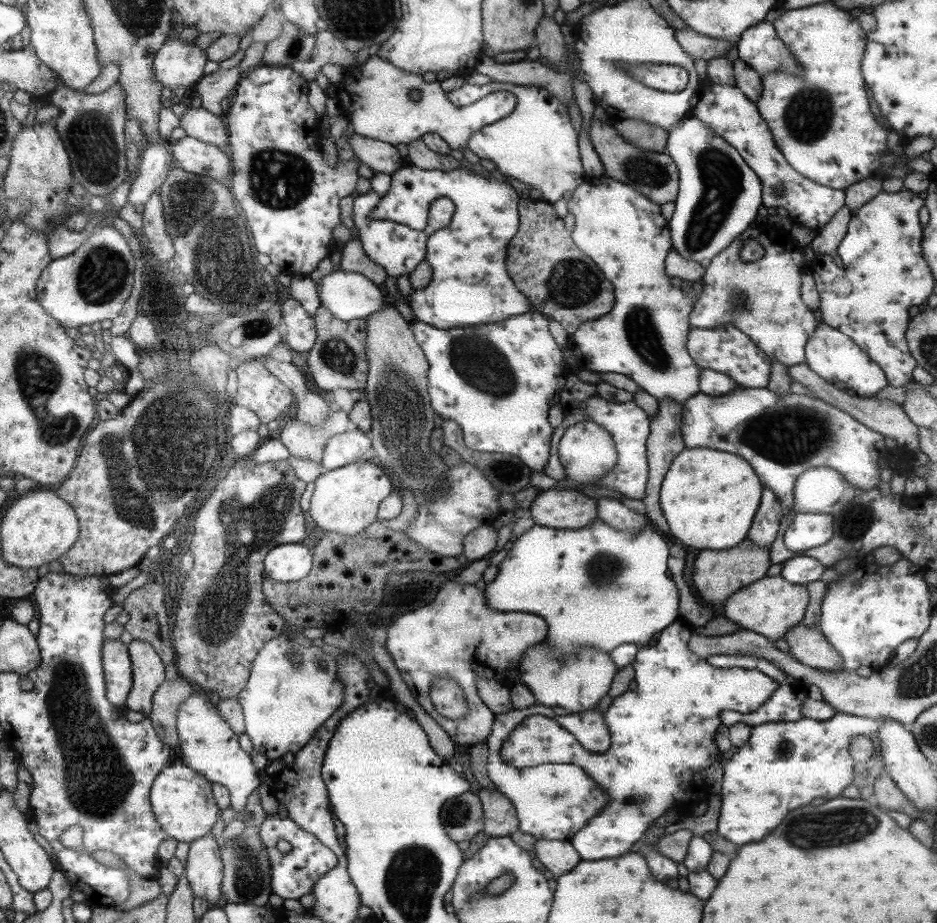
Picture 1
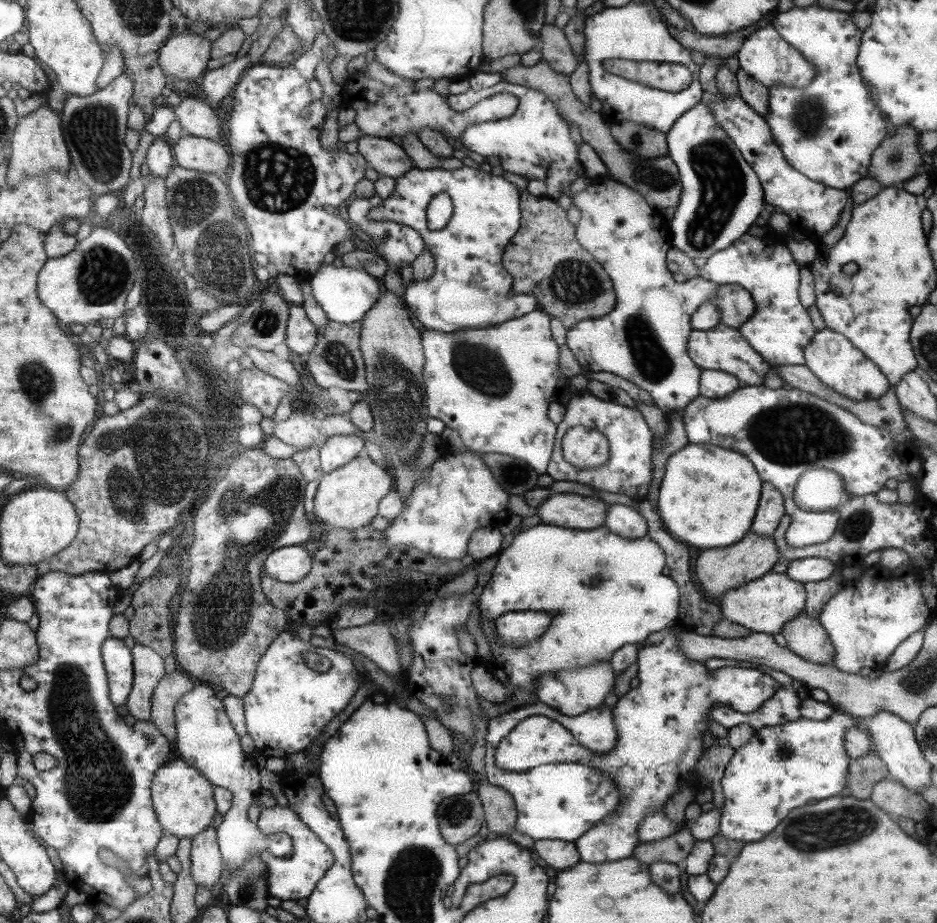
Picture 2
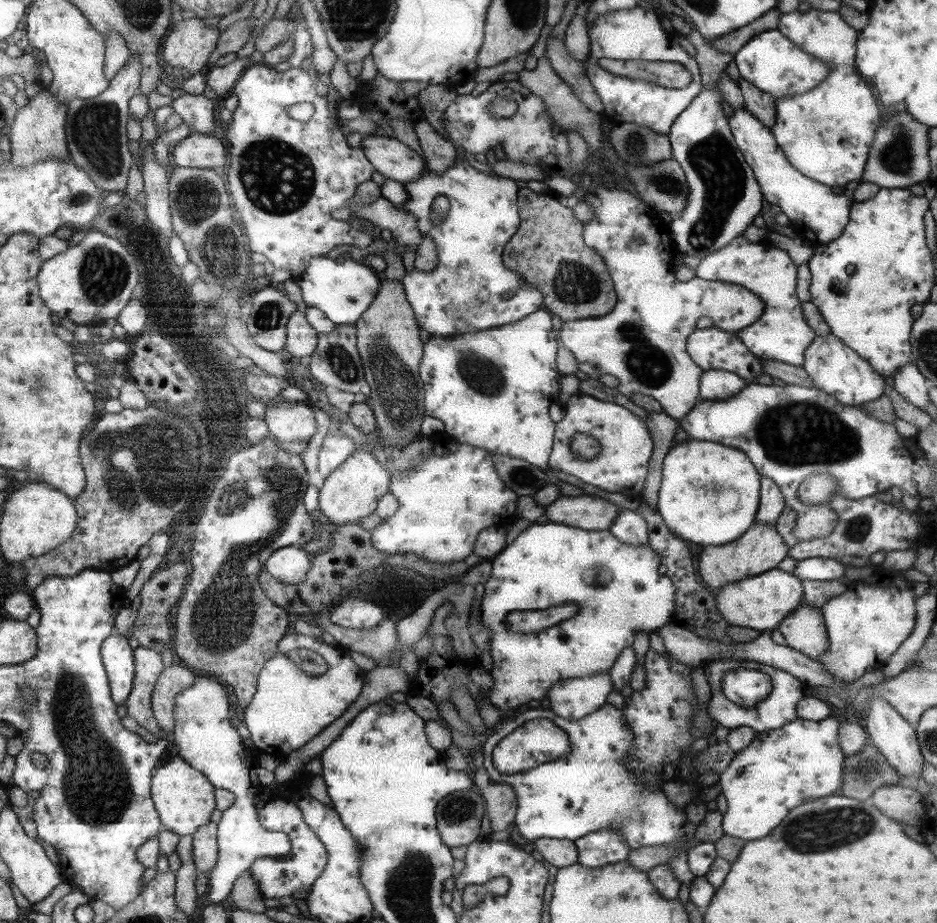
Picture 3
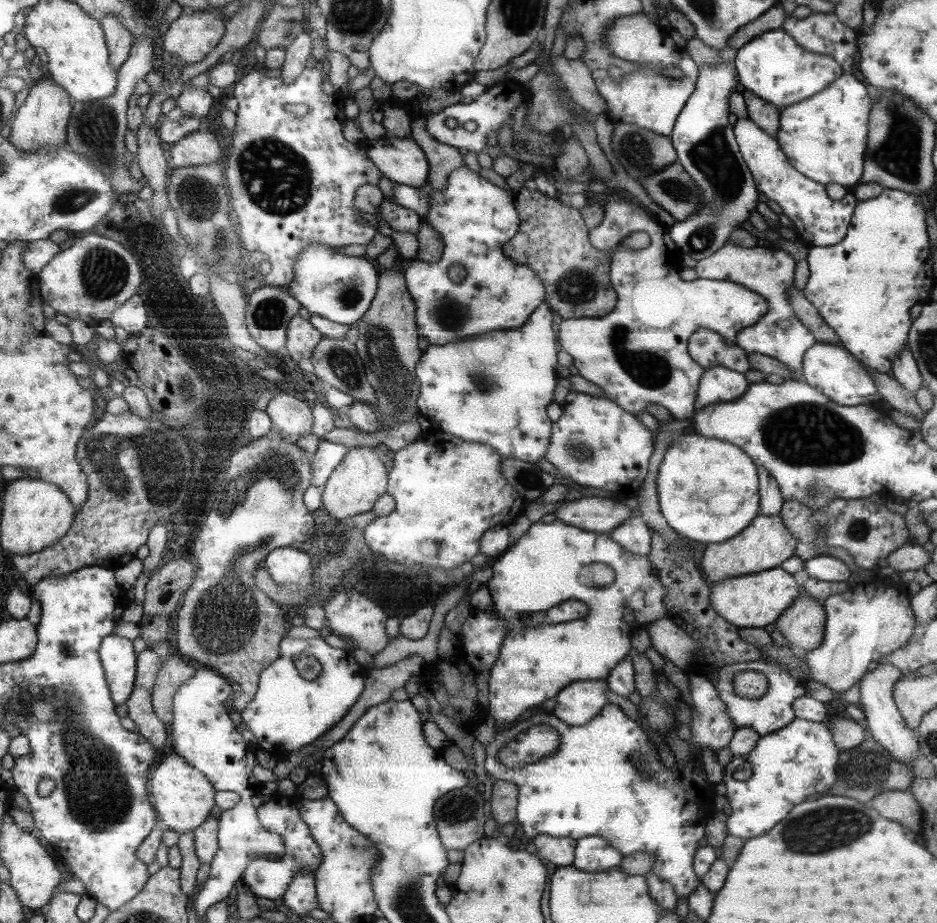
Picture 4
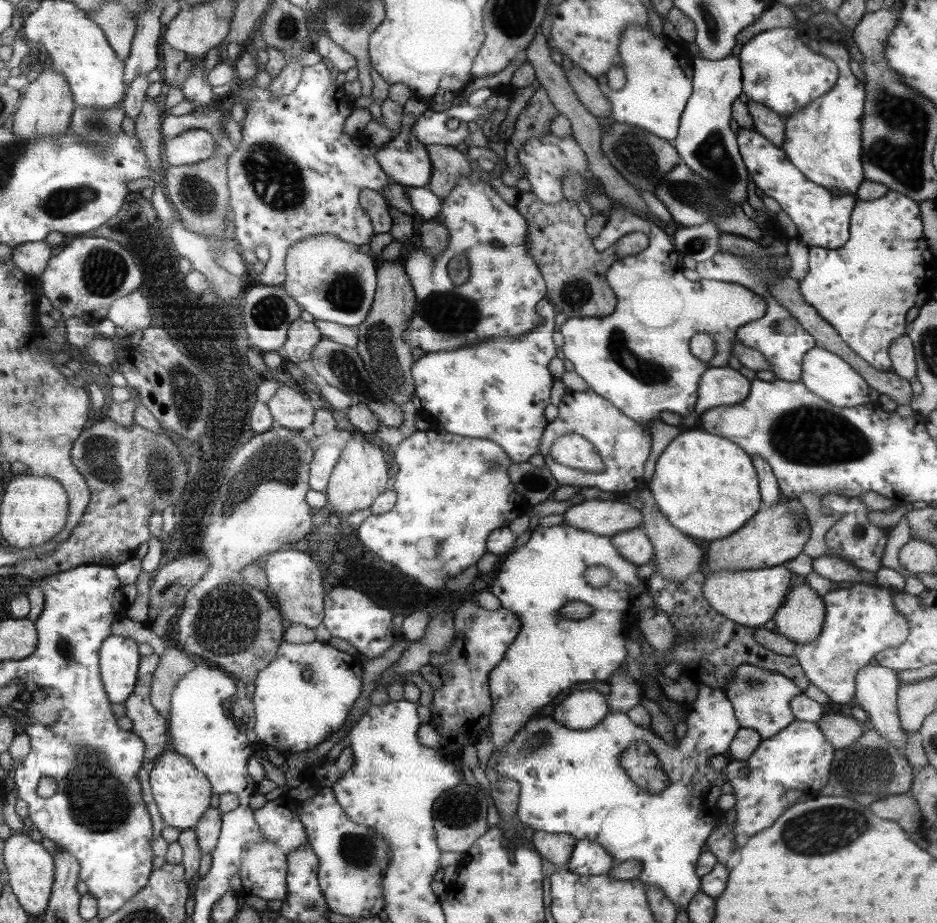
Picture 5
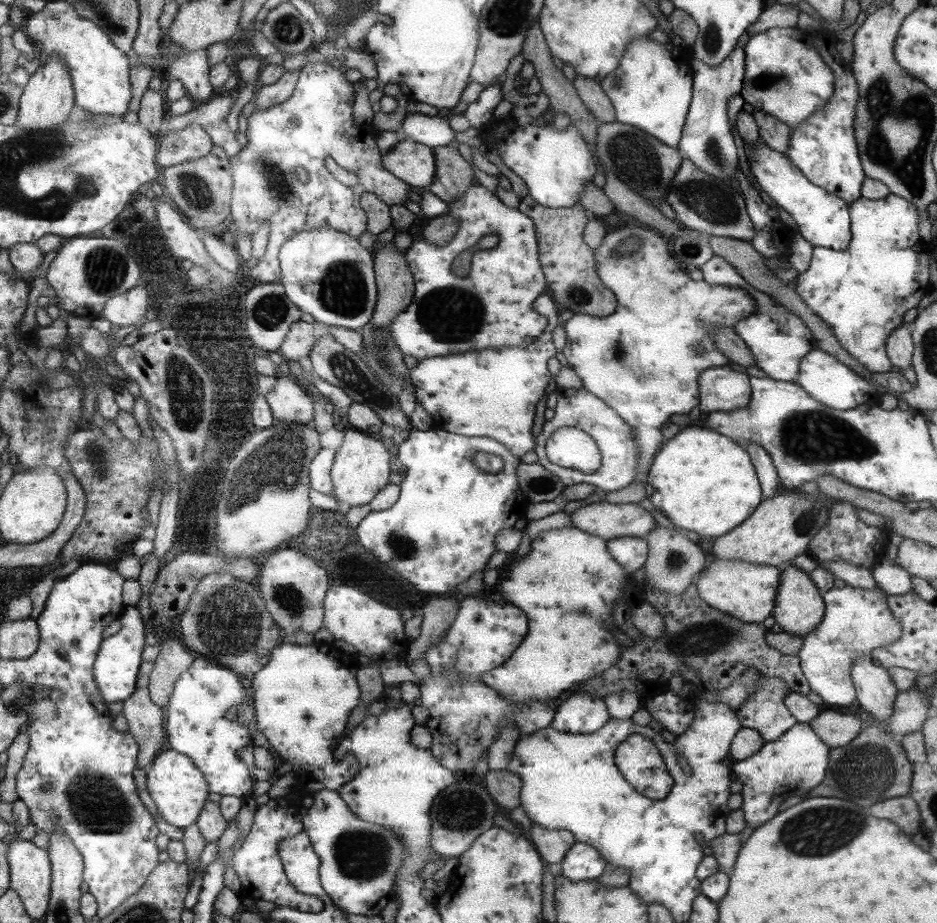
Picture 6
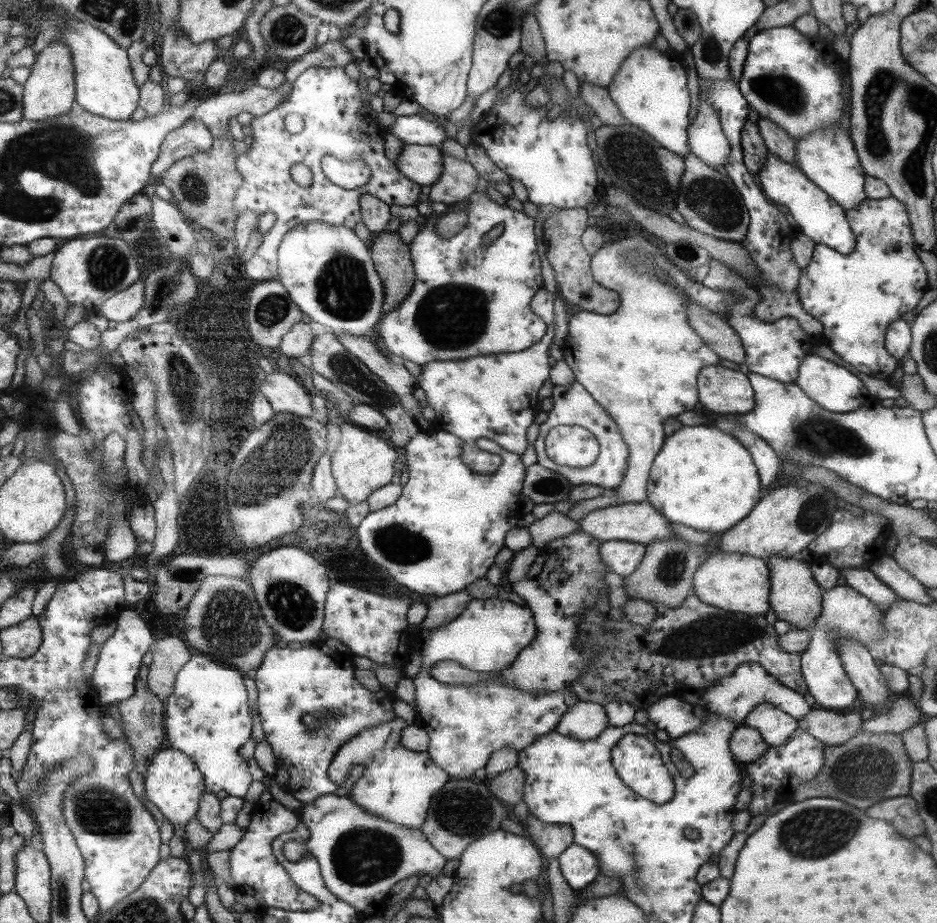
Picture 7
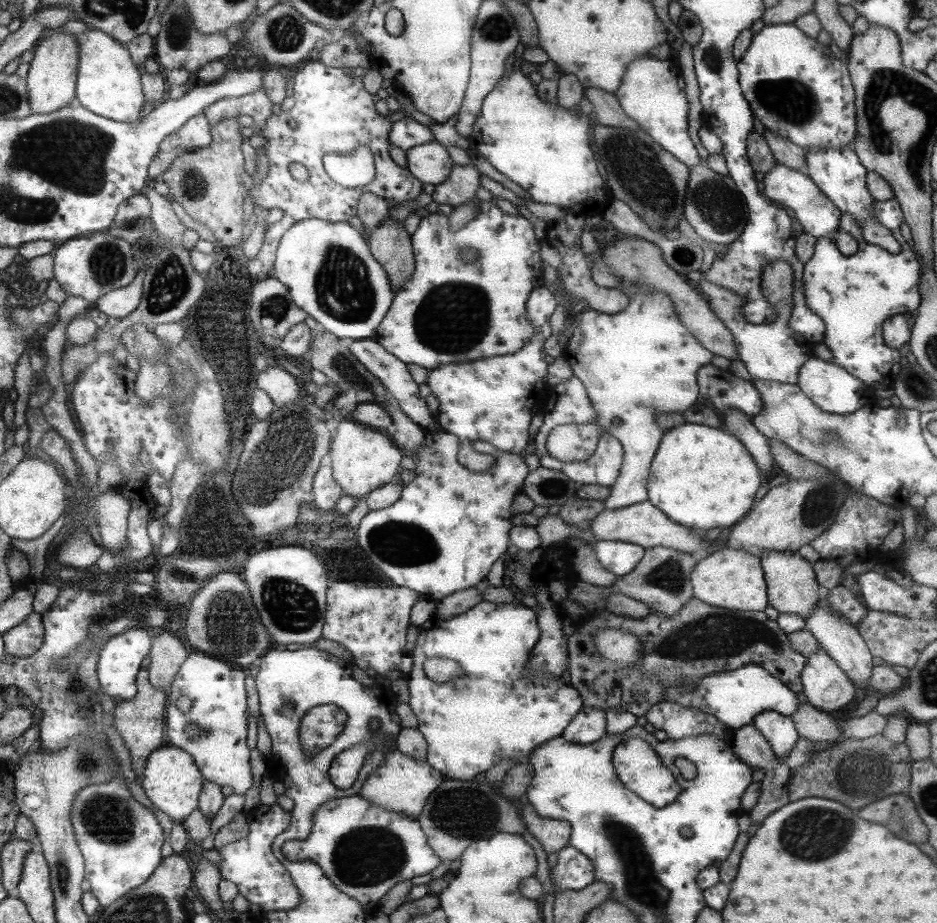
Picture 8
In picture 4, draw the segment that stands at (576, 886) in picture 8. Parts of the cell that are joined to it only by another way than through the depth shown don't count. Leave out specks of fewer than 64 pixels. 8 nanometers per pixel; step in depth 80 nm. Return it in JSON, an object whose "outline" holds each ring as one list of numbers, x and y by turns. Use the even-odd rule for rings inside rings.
{"outline":[[591,835,576,841,575,860,572,865,577,870,603,872,619,866,622,860,620,850,614,849,607,840]]}

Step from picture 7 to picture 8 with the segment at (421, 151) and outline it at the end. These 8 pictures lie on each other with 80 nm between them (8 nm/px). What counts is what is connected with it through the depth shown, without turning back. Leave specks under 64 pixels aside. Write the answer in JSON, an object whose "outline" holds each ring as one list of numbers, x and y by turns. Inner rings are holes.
{"outline":[[436,141,413,147,406,152,407,171,424,186,430,188,447,180,452,173,447,152]]}

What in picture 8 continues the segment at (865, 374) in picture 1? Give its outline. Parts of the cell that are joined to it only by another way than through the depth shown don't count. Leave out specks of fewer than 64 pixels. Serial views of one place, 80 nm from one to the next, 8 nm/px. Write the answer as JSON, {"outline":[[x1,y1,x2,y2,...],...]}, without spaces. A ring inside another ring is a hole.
{"outline":[[816,356,809,357,800,366,796,385,821,410,829,411,831,414,851,414,862,406,873,403,875,400,875,393,864,382,855,378,840,366,829,361,823,361]]}

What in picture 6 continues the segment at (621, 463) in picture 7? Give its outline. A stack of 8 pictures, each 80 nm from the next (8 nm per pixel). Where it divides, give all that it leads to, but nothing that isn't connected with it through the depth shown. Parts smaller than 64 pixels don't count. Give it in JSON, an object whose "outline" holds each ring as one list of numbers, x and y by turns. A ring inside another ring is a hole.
{"outline":[[555,387,555,393,557,401,553,409,554,415,541,426,541,432,537,435,536,445,533,447,533,452,538,456,538,463,557,475,565,487,583,483,594,486,599,493,609,493,627,488,636,478,634,474,636,474,638,459,638,446,632,428,620,418,620,415,608,403,597,398,588,390],[565,427,578,429,594,441,596,453,600,455,600,458,597,469,591,474,565,470,548,460,545,450,546,441,557,429]]}

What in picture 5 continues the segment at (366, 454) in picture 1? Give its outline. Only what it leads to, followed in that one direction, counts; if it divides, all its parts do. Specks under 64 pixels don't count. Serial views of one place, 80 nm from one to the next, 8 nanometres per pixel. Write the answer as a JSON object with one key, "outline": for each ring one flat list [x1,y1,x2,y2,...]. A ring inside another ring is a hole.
{"outline":[[319,446,313,454,313,462,309,462,309,476,307,485,312,490,321,492,328,486,328,478,332,473,336,462,340,460,340,452,337,446]]}

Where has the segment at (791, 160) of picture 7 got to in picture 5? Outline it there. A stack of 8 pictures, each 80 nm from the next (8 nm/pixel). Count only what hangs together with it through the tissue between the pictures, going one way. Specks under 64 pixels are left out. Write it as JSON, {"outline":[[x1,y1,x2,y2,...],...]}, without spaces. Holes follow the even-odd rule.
{"outline":[[747,99,746,107,750,114,754,130,761,133,773,146,781,147,783,143,784,119,770,108]]}

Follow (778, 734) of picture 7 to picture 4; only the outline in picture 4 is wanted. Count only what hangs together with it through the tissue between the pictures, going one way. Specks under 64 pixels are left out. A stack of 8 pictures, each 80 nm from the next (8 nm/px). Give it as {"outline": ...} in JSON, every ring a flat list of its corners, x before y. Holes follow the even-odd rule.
{"outline":[[747,661,742,663,733,663,721,670,717,670,715,678,710,678,710,682,715,686,717,692,720,692,720,700,727,706,728,717,732,719,733,726,750,728,762,737,769,733,775,733,776,730,788,725,796,715,793,712,792,704,795,699,805,696,805,686,782,669,780,666,765,664,765,662],[751,670,761,673,767,679,767,691,765,696,759,699,739,699,733,693,731,685,732,676,736,672]]}

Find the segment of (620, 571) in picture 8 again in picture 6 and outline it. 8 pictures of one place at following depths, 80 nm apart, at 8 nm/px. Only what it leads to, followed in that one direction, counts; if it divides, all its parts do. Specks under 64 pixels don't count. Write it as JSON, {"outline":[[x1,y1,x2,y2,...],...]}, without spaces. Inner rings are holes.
{"outline":[[619,537,607,541,608,553,626,571,635,572,648,558,648,542,643,537]]}

